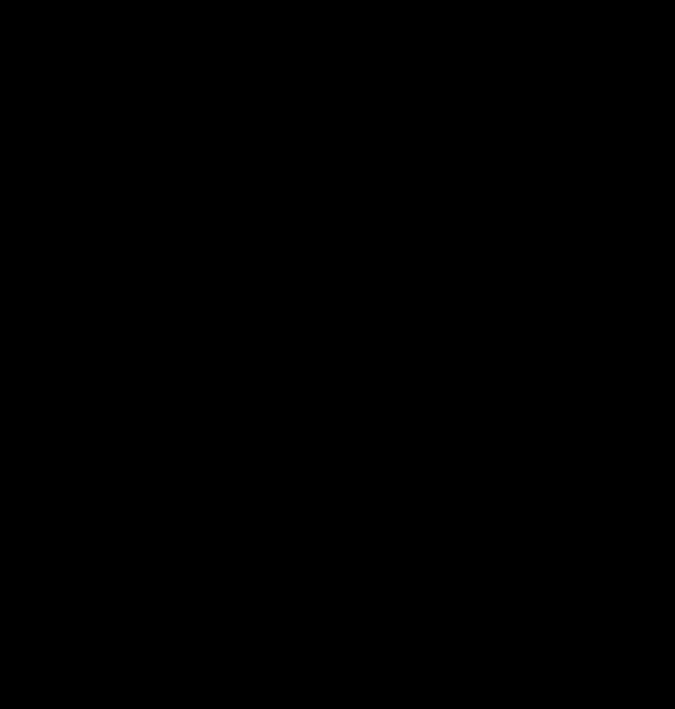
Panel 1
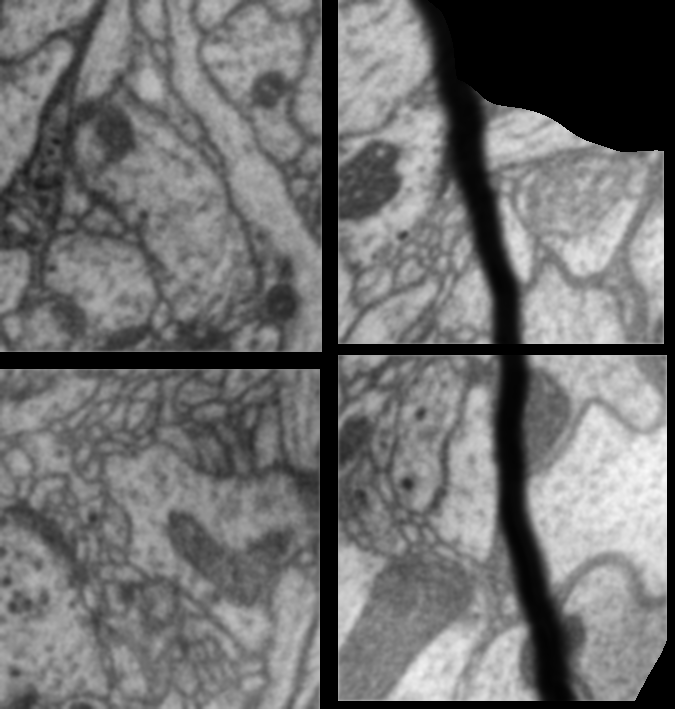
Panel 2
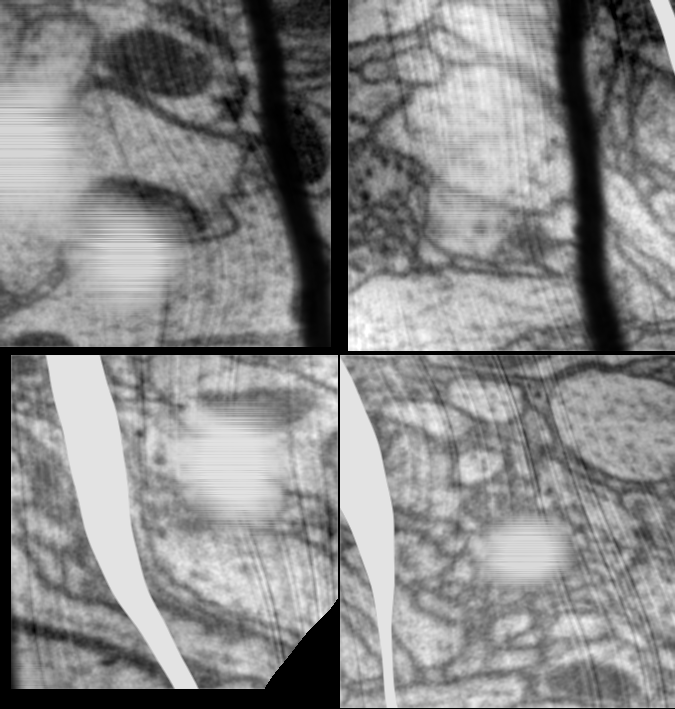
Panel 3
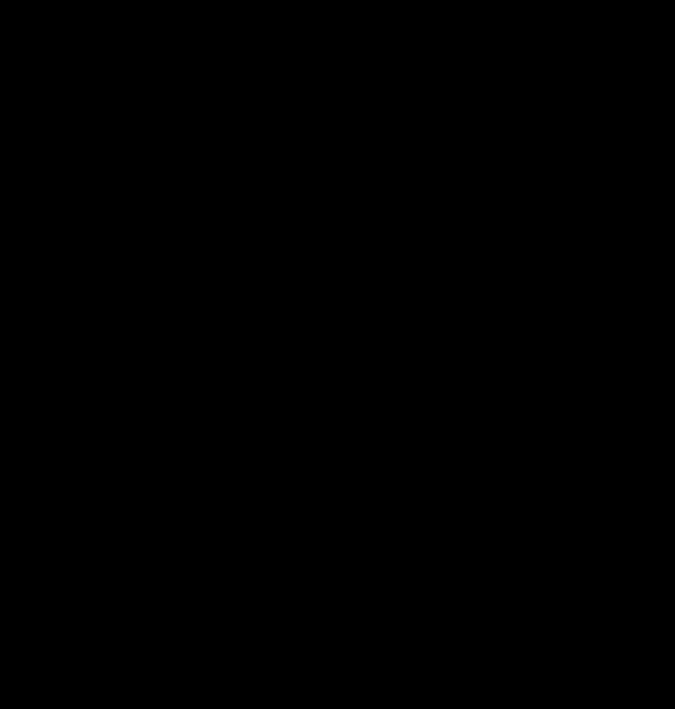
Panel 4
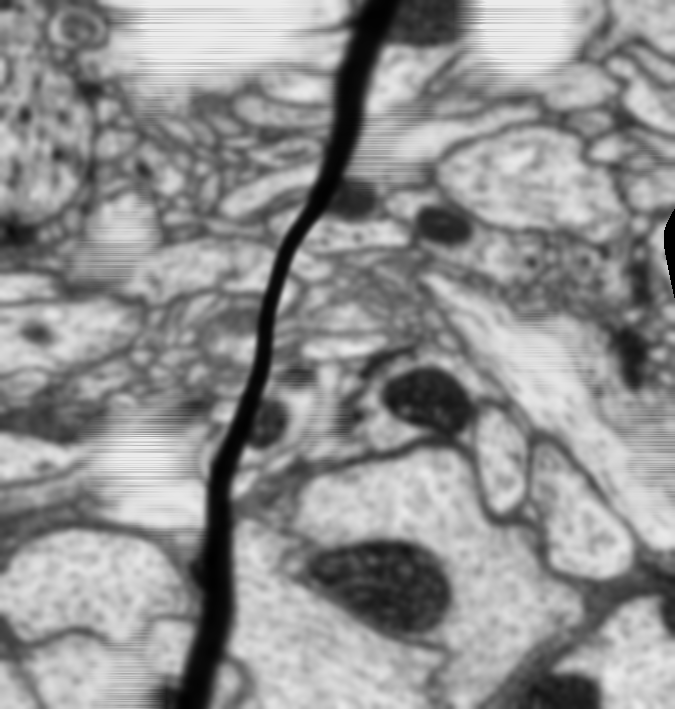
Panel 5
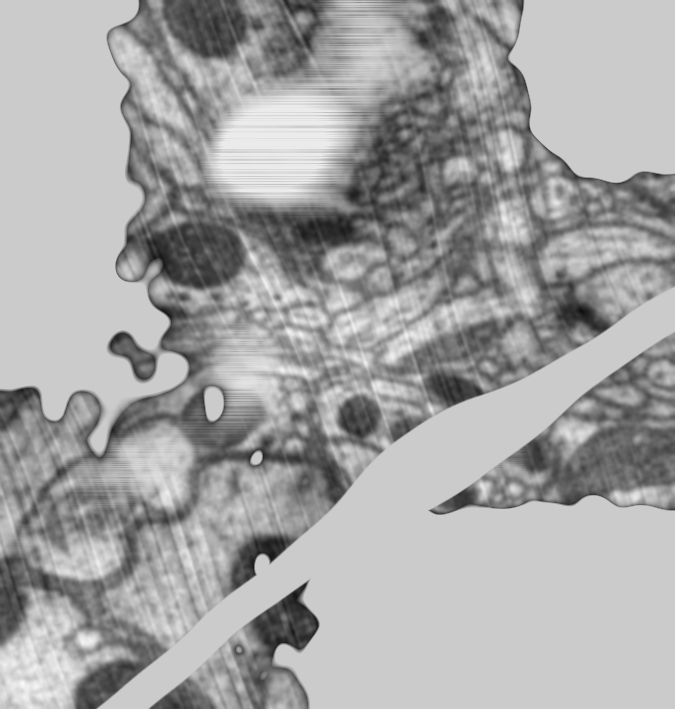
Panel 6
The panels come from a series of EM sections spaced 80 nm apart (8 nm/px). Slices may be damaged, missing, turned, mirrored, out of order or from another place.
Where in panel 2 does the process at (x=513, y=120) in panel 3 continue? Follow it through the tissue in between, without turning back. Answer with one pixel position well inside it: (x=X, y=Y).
(x=378, y=49)

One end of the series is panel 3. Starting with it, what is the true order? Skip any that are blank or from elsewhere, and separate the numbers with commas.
3, 5, 6, 2

